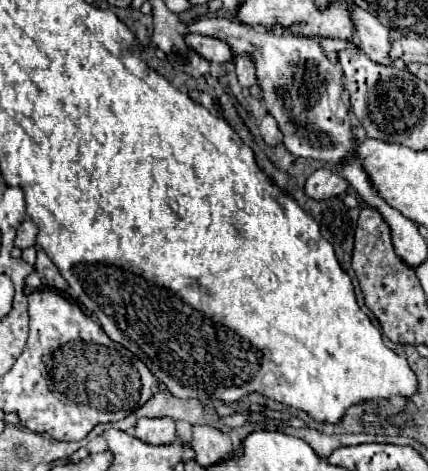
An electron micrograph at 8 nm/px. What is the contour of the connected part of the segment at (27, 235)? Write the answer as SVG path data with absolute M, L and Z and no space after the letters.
M24 219L20 225L18 225L18 233L16 233L16 247L20 249L26 249L26 247L32 247L36 243L36 235L38 235L38 225L30 219Z

